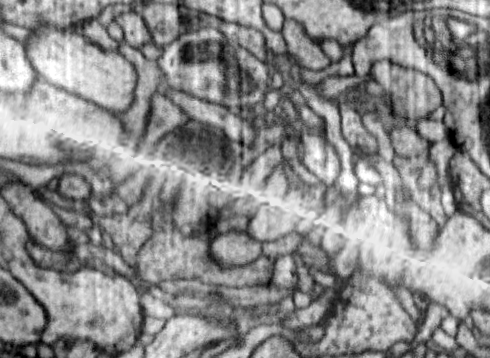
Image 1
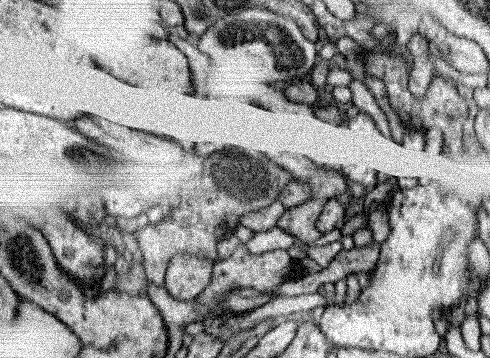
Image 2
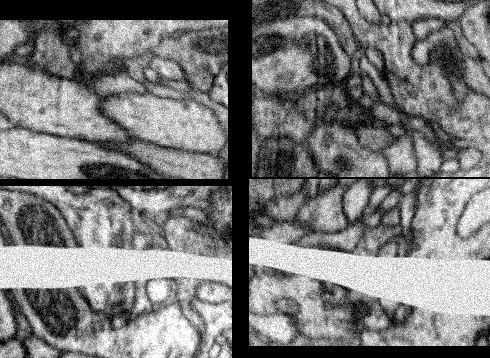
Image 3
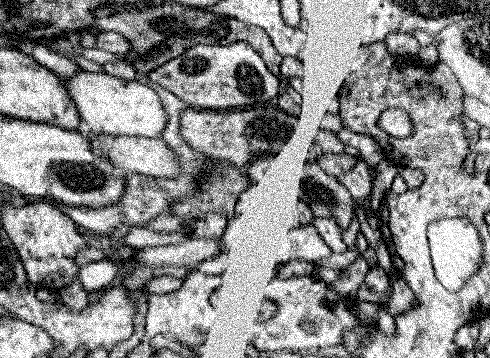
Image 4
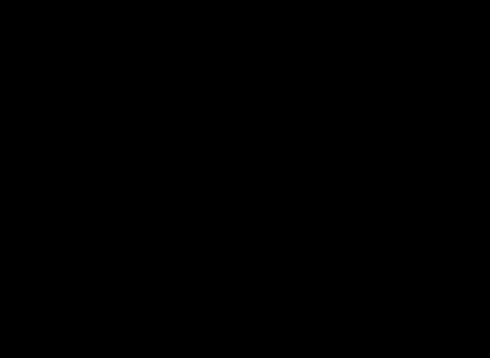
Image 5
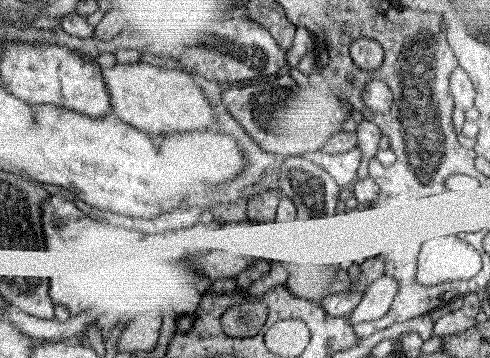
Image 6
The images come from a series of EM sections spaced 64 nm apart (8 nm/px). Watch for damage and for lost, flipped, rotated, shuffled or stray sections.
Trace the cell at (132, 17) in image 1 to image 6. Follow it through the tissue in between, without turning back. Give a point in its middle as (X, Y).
(113, 23)

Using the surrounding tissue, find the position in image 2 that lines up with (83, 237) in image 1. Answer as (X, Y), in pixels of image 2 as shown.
(106, 252)

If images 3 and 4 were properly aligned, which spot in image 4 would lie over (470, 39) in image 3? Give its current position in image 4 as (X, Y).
(441, 60)

